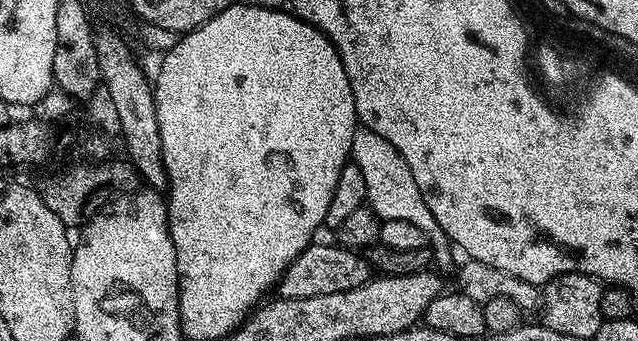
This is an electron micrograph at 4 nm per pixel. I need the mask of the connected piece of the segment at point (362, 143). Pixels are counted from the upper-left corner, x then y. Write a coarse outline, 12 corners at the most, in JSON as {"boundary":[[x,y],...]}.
{"boundary":[[355,130],[350,159],[364,175],[379,220],[426,235],[442,273],[452,241],[416,185],[406,159],[382,135]]}

